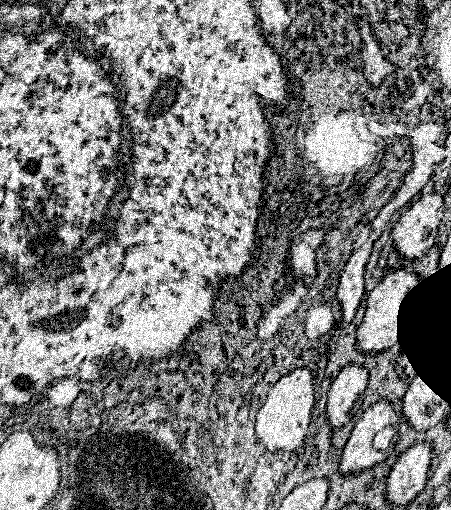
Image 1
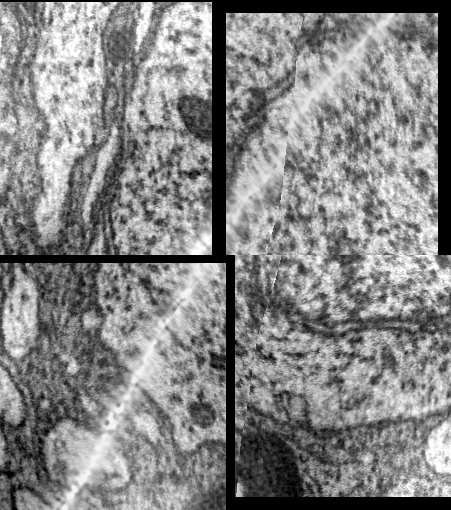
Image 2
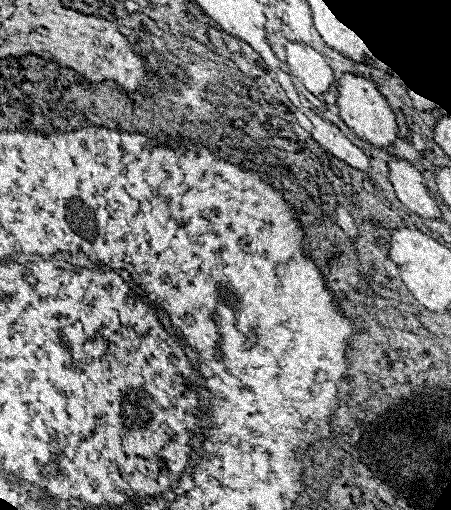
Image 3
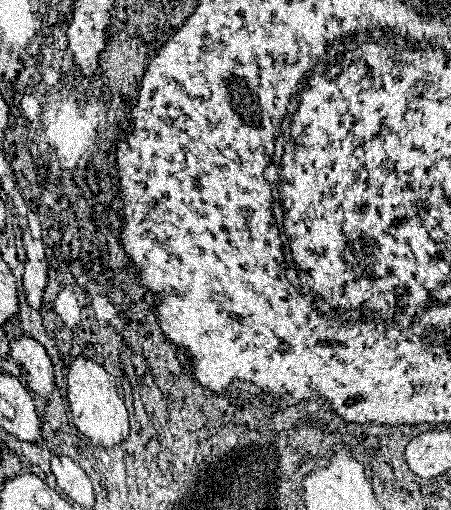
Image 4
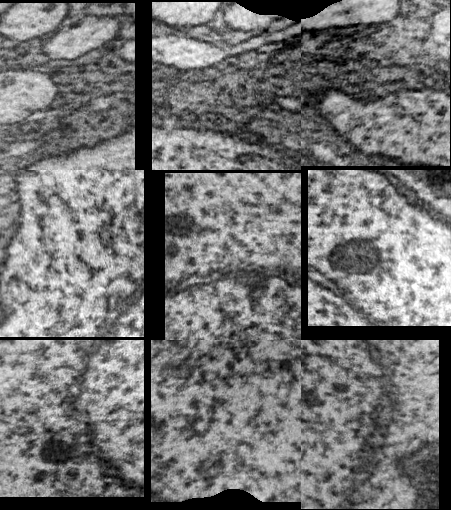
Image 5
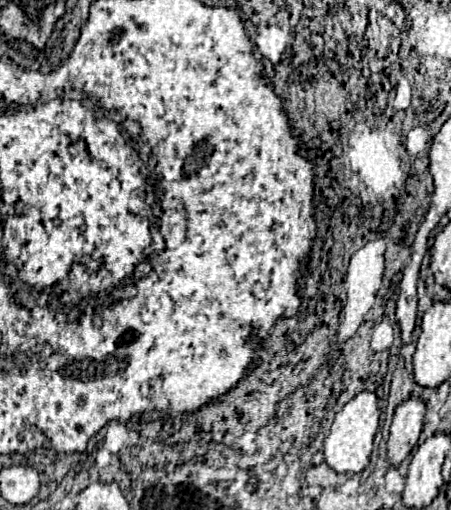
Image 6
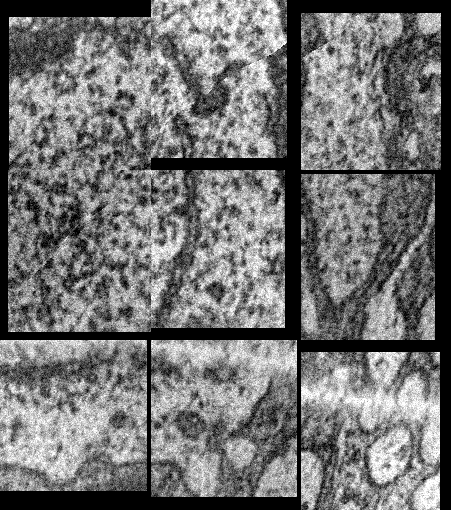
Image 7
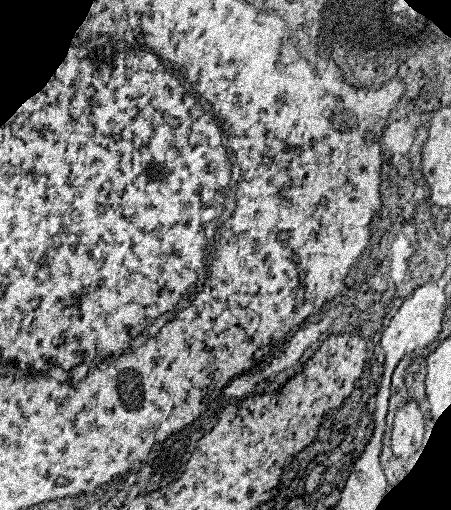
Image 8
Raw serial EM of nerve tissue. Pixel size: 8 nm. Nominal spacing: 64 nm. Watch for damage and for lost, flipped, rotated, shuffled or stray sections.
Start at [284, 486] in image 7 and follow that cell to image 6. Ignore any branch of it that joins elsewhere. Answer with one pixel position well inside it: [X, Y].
[347, 449]

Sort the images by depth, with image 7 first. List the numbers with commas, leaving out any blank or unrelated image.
7, 8, 2, 5, 3, 4, 1, 6

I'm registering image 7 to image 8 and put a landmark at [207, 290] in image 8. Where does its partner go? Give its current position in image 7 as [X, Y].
[196, 229]

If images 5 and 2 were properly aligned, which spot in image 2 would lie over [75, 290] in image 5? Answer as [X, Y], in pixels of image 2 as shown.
[289, 353]

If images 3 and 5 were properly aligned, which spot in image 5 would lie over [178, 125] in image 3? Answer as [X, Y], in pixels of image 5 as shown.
[301, 139]

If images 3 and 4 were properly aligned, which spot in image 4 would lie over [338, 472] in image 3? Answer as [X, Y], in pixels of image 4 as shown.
[301, 442]

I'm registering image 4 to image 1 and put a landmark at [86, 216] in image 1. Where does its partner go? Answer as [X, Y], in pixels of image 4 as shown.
[319, 259]

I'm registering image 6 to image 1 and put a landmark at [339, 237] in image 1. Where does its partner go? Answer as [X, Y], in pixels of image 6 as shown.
[390, 256]

